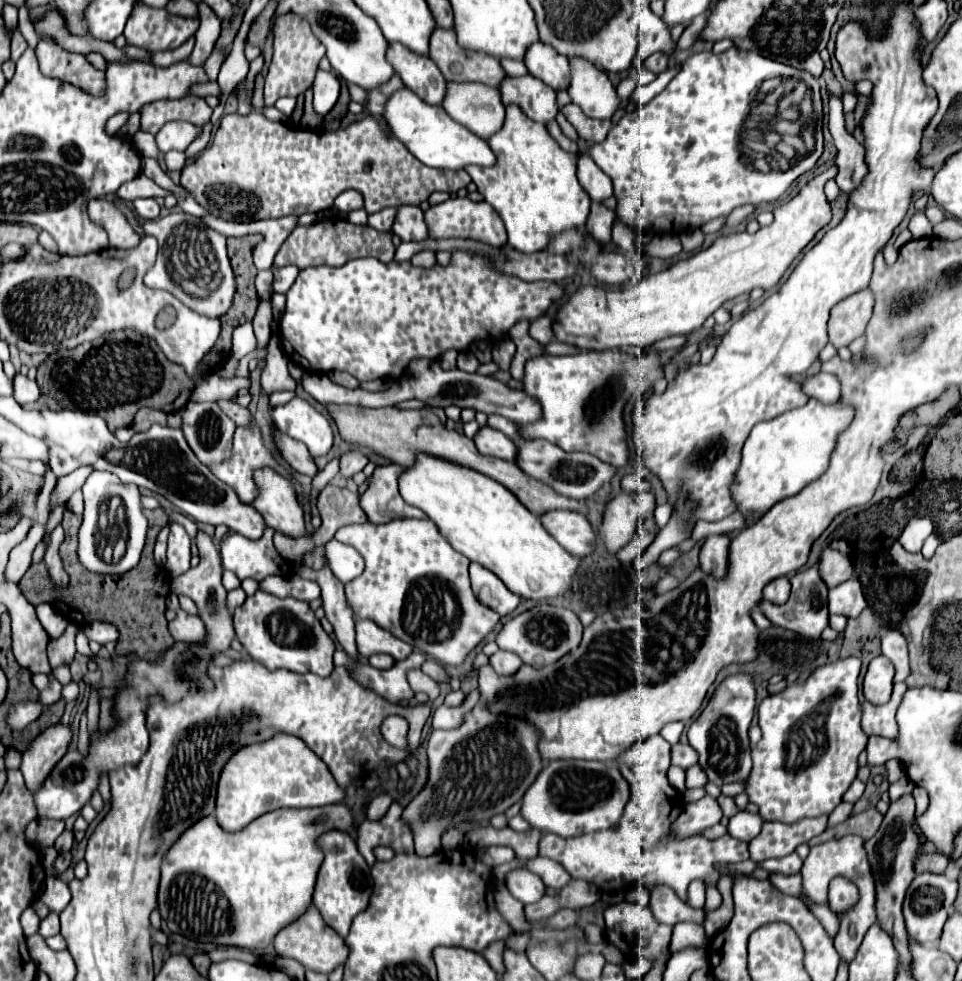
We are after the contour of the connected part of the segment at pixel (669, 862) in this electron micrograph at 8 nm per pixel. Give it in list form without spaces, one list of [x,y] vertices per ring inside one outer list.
[[[648,737],[640,743],[634,743],[620,759],[616,759],[620,773],[630,783],[630,801],[624,807],[620,823],[612,831],[596,831],[596,835],[582,837],[558,837],[544,835],[540,839],[540,855],[558,861],[574,879],[586,879],[600,889],[610,881],[640,881],[646,887],[656,883],[670,885],[682,899],[686,899],[686,889],[692,879],[702,879],[708,885],[718,885],[718,871],[714,869],[716,861],[736,863],[746,861],[748,843],[724,835],[720,839],[708,841],[700,835],[688,839],[672,839],[672,847],[662,847],[670,831],[670,823],[682,811],[682,797],[676,789],[670,787],[666,771],[670,767],[670,745],[660,737]]]

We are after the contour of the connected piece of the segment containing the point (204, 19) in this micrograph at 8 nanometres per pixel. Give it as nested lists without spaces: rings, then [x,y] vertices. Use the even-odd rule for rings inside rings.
[[[198,3],[198,11],[200,11],[198,13],[200,15],[200,29],[196,31],[196,45],[186,61],[200,67],[208,59],[208,55],[212,53],[214,41],[220,35],[220,19],[214,13],[214,9],[206,3]]]

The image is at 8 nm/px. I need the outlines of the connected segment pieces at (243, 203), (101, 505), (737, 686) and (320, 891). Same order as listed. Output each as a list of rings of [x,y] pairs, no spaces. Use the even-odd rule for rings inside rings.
[[[260,113],[224,115],[212,145],[206,147],[192,165],[182,169],[180,185],[190,191],[210,215],[238,223],[320,213],[330,209],[334,199],[346,189],[360,191],[364,195],[366,213],[376,213],[384,207],[420,205],[422,201],[428,201],[434,191],[456,193],[458,189],[468,187],[470,175],[466,171],[442,171],[426,167],[400,141],[384,133],[380,123],[384,123],[382,117],[366,117],[348,125],[346,129],[324,133],[310,129],[294,131],[290,125],[282,121],[268,121]]]
[[[94,471],[84,487],[84,521],[78,533],[80,563],[98,575],[122,575],[138,565],[146,541],[148,521],[142,515],[140,491],[136,485],[124,485],[110,471]]]
[[[738,673],[738,675],[726,677],[720,683],[720,687],[716,689],[708,707],[690,725],[688,741],[698,751],[700,767],[704,769],[704,773],[708,775],[708,779],[712,783],[714,783],[716,775],[722,779],[722,783],[738,783],[738,781],[748,779],[750,769],[752,769],[748,727],[754,717],[754,709],[756,709],[754,679],[746,673]]]
[[[326,831],[316,839],[316,845],[324,851],[324,861],[320,865],[316,887],[312,895],[312,903],[320,911],[322,919],[342,937],[348,935],[352,919],[368,907],[368,899],[372,893],[370,867],[364,857],[358,853],[354,839],[346,831]]]

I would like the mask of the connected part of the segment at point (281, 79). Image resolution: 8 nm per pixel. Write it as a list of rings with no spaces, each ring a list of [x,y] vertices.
[[[292,13],[280,15],[274,25],[274,57],[272,57],[272,65],[266,75],[266,87],[264,87],[266,105],[274,105],[280,97],[286,97],[286,95],[298,97],[300,93],[304,93],[312,85],[314,73],[324,53],[326,53],[326,47],[312,35],[310,25],[302,17]]]

